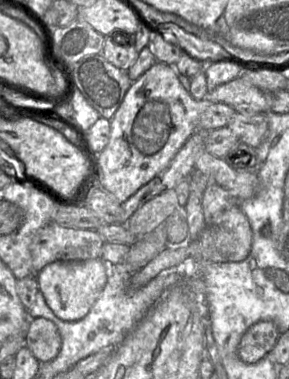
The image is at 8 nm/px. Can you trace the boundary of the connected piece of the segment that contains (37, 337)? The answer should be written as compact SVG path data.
M34 318L29 323L25 347L40 362L54 359L61 348L61 336L56 325L46 318Z

